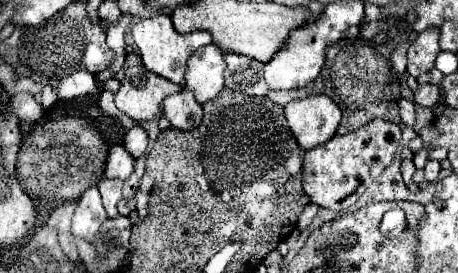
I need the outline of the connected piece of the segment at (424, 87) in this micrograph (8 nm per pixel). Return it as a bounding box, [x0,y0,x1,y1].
[415,84,439,108]

